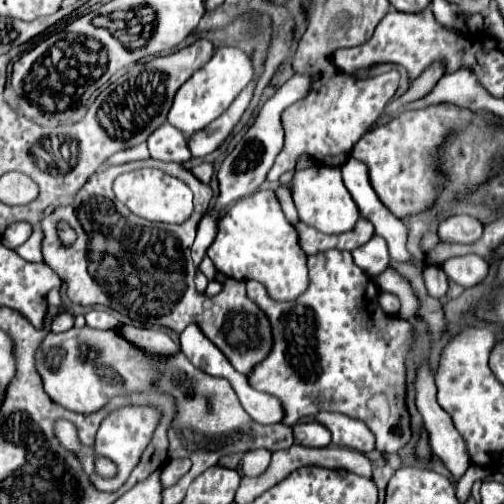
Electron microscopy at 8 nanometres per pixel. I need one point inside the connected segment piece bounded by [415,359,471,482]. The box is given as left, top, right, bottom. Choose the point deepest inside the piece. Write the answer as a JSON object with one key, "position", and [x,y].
{"position":[447,444]}

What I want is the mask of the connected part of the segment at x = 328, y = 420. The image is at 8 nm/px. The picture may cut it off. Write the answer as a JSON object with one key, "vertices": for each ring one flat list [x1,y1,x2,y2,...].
{"vertices":[[319,413,315,419,333,433,335,445,351,447,351,449,357,449,363,453,373,451,375,439,371,437,371,431,367,431,365,423,359,423,347,415,339,415,339,413]]}

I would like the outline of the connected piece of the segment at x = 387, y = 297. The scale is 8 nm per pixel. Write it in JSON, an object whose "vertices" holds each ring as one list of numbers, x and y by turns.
{"vertices":[[381,293,379,303,381,303,381,309,383,309,387,315,399,313,399,297,397,297,397,295,393,295,393,293]]}

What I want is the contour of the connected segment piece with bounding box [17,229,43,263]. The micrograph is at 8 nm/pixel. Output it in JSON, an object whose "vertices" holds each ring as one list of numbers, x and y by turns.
{"vertices":[[35,229,31,239,27,243,23,243,23,247,17,249,17,253,27,261,43,261,43,255,41,255,41,241,43,241,43,233,41,229]]}

